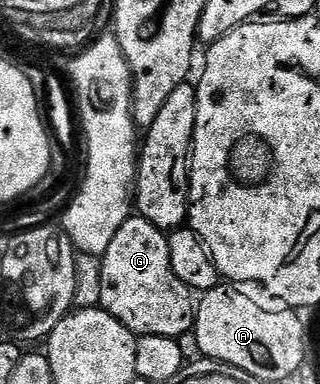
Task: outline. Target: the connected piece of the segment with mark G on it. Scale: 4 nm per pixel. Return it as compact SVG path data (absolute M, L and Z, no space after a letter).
M132 215L116 231L108 251L100 258L99 306L135 335L179 337L194 327L196 301L192 290L172 271L170 238L141 215Z

